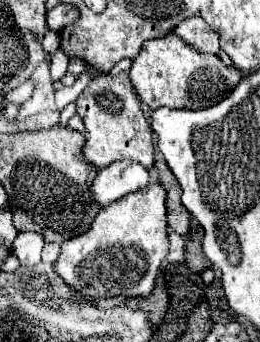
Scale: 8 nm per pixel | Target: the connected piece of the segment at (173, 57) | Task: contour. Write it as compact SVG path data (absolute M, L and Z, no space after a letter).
M175 33L145 41L139 55L133 59L129 77L137 95L149 109L205 109L223 101L241 81L241 73L235 67L227 67L217 55L201 53Z

